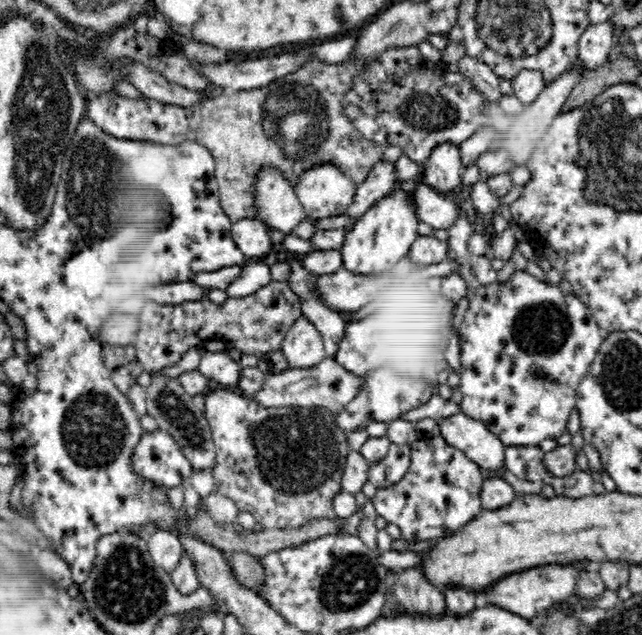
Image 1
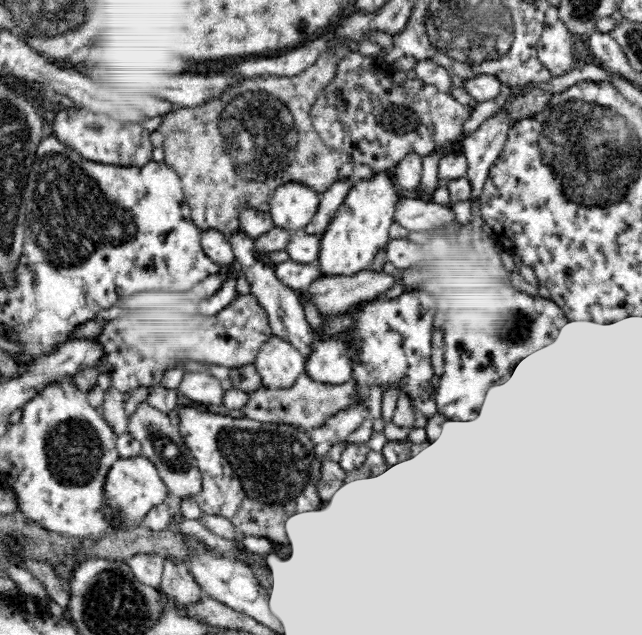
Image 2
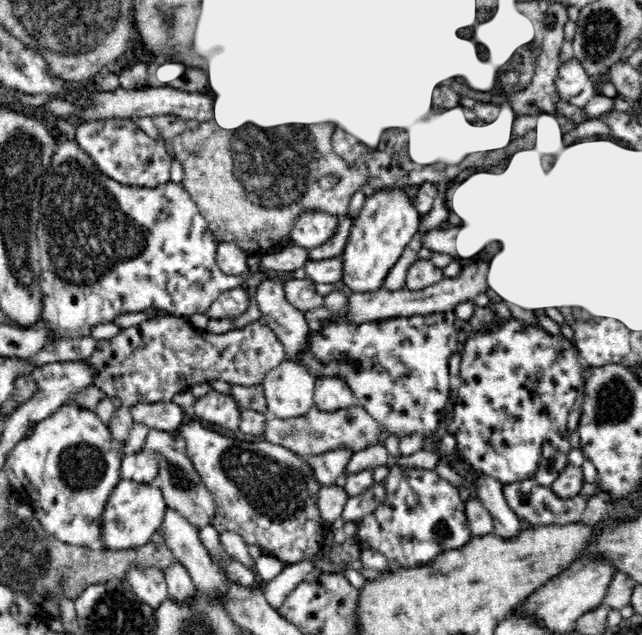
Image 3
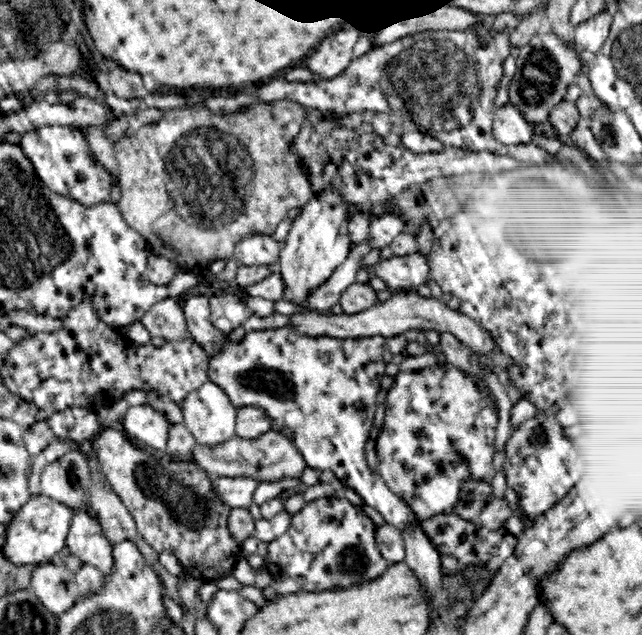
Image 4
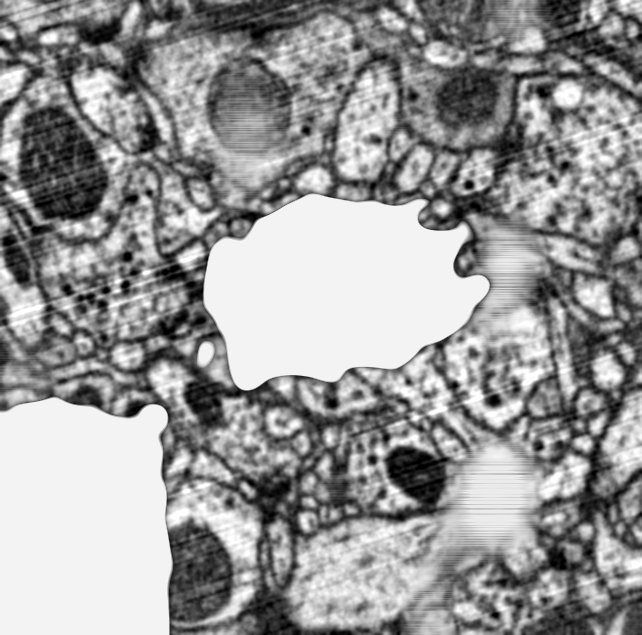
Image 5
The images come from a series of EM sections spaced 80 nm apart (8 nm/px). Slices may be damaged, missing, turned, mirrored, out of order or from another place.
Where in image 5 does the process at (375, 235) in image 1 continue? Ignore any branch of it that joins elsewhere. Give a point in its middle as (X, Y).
(372, 113)

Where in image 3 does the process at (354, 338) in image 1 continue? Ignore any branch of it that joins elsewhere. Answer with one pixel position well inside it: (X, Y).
(333, 393)

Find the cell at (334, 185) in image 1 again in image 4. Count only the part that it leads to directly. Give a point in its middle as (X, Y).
(259, 251)

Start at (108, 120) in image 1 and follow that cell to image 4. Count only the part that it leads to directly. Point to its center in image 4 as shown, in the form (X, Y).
(62, 157)

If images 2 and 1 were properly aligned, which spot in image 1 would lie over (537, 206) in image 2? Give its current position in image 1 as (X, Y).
(571, 208)

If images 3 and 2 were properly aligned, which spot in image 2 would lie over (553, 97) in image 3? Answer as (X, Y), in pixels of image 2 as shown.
(536, 69)

